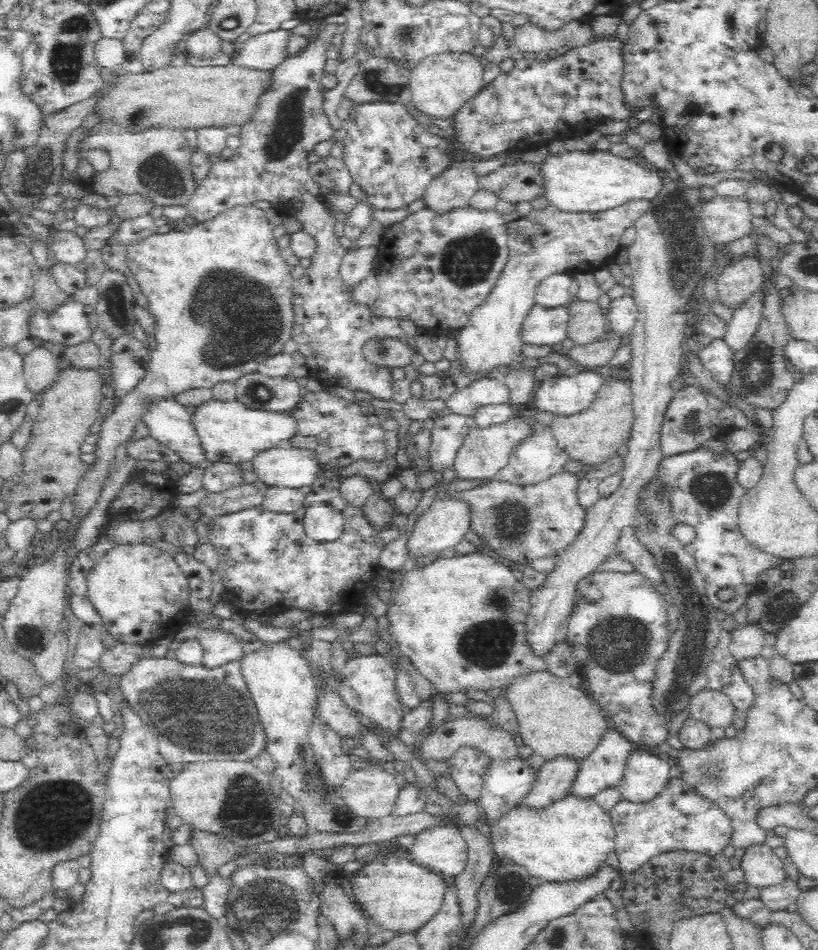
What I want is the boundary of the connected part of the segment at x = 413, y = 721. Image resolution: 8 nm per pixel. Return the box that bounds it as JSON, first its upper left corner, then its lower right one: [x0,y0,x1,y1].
[398,700,434,751]

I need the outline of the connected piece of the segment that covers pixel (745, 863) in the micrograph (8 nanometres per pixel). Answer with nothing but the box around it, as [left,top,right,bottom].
[739,844,784,888]

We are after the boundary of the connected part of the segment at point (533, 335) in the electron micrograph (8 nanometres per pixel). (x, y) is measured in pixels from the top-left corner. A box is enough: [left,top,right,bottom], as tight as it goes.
[518,302,568,348]

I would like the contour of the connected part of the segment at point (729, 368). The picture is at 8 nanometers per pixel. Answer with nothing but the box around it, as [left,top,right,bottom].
[700,338,735,386]

